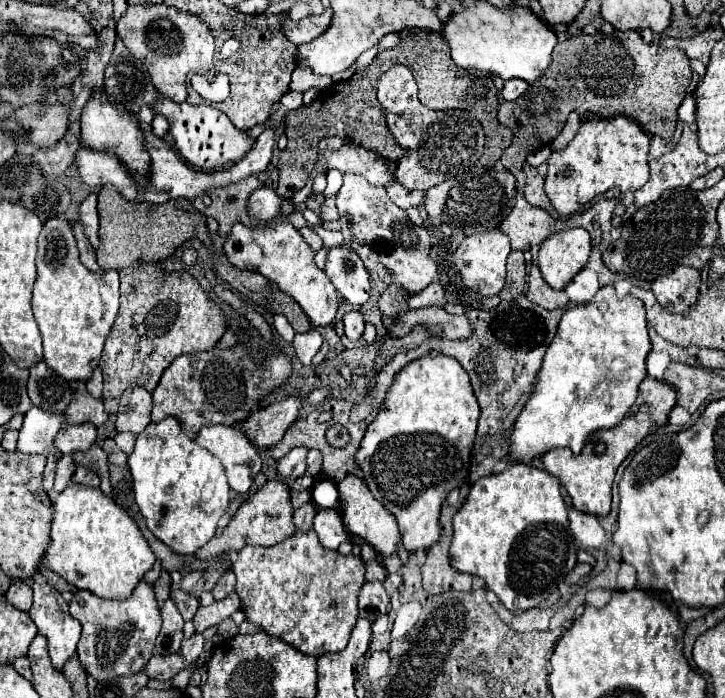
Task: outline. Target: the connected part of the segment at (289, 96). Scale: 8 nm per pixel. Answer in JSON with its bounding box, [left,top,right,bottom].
[273,90,303,126]

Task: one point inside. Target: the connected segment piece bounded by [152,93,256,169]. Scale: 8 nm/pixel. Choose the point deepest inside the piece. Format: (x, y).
(205, 137)

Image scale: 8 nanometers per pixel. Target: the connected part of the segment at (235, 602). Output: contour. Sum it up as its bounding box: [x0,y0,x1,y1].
[192,593,240,633]

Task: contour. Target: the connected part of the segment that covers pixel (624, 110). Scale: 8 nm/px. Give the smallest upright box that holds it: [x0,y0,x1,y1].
[498,31,690,171]

